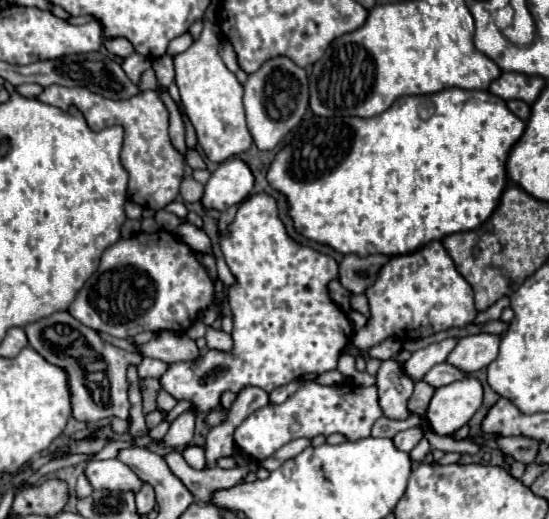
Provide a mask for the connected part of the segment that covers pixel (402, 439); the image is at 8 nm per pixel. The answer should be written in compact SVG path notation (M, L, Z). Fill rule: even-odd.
M412 427L412 429L406 429L406 431L400 431L396 437L394 437L394 443L398 449L402 451L412 451L420 439L422 439L422 429L420 427Z

